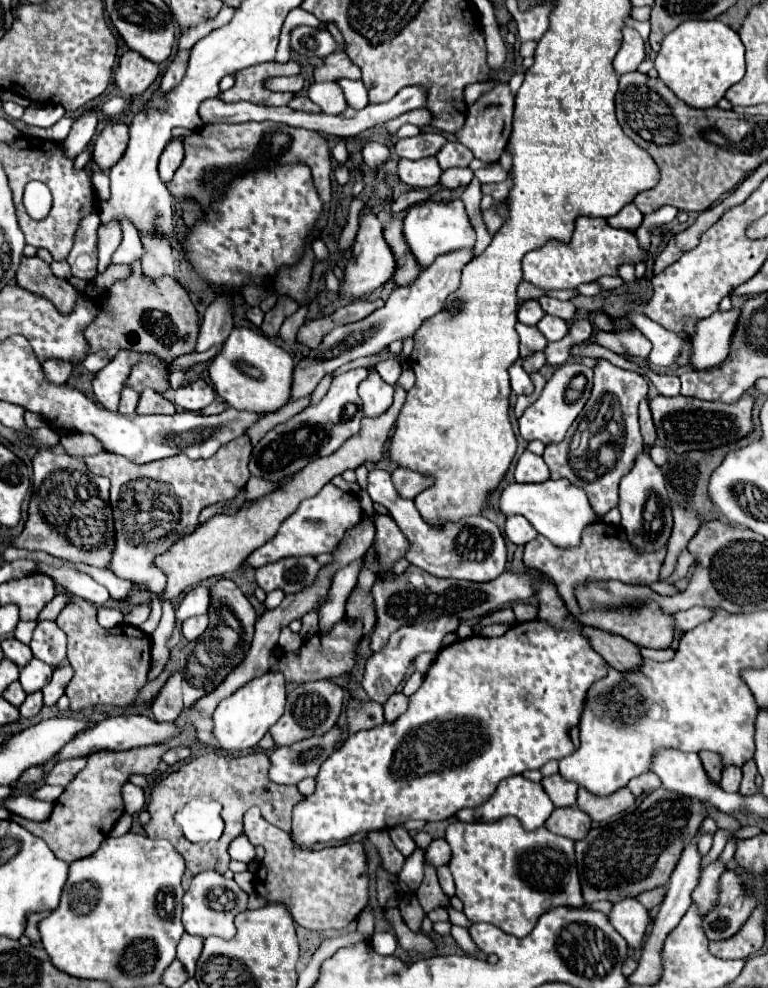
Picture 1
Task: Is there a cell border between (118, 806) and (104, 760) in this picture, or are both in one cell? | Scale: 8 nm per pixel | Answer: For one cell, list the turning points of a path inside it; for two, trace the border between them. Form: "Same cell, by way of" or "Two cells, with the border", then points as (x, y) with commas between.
Same cell, by way of (95, 781)

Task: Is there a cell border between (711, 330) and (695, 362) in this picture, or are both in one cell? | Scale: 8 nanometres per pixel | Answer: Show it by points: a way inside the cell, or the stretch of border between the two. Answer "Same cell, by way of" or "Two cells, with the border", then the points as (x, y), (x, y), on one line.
Same cell, by way of (702, 344)

